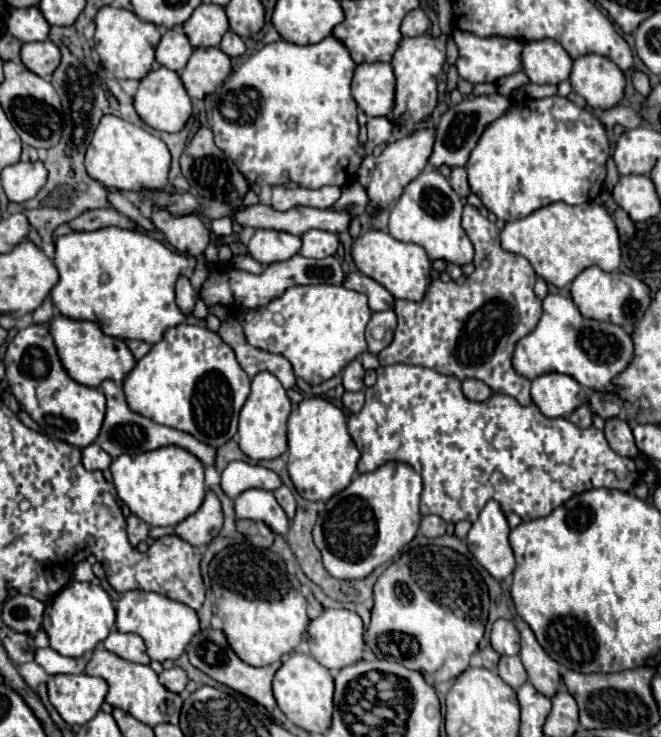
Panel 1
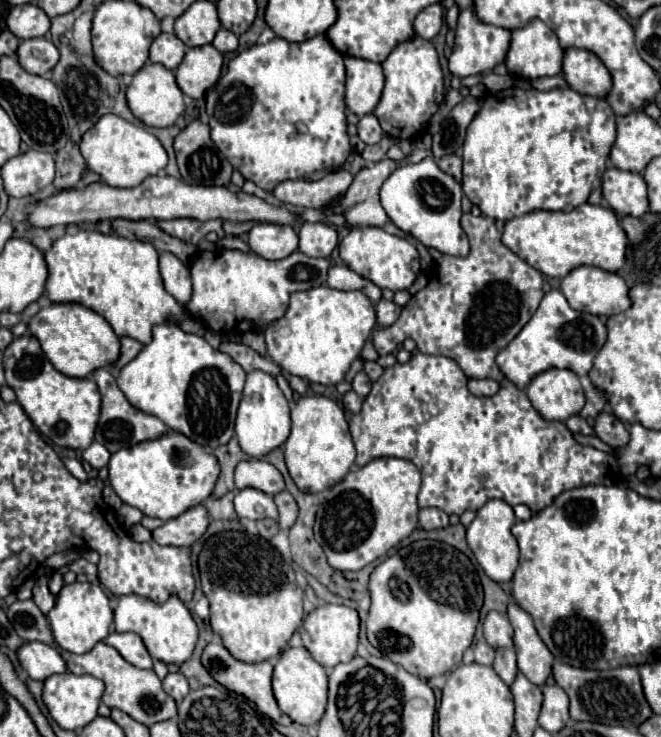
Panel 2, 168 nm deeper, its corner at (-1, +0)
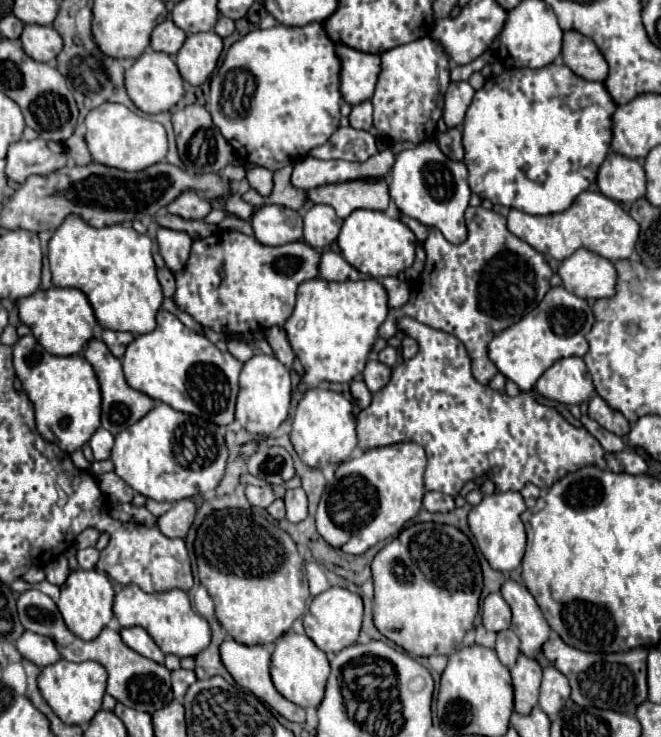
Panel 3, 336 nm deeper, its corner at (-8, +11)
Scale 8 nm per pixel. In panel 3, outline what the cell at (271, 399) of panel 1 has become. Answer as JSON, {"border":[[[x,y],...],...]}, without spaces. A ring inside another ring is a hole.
{"border":[[[256,353],[244,363],[240,373],[240,393],[236,403],[236,421],[252,435],[272,435],[288,419],[292,401],[292,383],[288,369],[272,355]]]}

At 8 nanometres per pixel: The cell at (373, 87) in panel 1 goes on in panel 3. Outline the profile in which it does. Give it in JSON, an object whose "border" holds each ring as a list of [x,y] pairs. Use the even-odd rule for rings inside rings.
{"border":[[[336,45],[336,55],[342,61],[340,91],[350,105],[368,101],[376,89],[376,77],[380,75],[380,55],[360,53],[358,49]]]}

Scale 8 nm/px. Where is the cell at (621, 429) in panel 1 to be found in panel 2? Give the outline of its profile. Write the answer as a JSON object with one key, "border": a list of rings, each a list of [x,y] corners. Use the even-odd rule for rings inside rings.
{"border":[[[599,412],[593,430],[611,448],[623,448],[629,442],[629,430],[609,412]]]}

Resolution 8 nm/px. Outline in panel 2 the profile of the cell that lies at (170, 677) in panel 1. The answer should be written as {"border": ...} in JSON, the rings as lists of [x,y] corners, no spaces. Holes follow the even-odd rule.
{"border":[[[179,672],[179,674],[167,674],[165,680],[163,680],[163,690],[173,696],[173,700],[179,704],[187,692],[189,692],[189,684],[187,684],[187,678]]]}

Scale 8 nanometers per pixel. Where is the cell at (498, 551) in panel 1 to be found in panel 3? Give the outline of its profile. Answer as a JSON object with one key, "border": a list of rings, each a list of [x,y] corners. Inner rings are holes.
{"border":[[[506,491],[506,493],[492,493],[482,499],[480,505],[476,505],[468,515],[468,525],[472,535],[478,541],[478,547],[482,555],[488,559],[488,563],[498,571],[514,571],[524,555],[526,547],[526,533],[524,525],[520,521],[520,515],[526,511],[526,503],[518,491]]]}

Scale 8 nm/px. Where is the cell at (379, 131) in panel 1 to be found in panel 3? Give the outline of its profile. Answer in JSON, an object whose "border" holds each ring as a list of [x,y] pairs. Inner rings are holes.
{"border":[[[364,101],[356,107],[352,107],[352,113],[350,113],[350,125],[354,129],[364,129],[364,131],[370,131],[372,127],[372,103],[370,101]]]}

